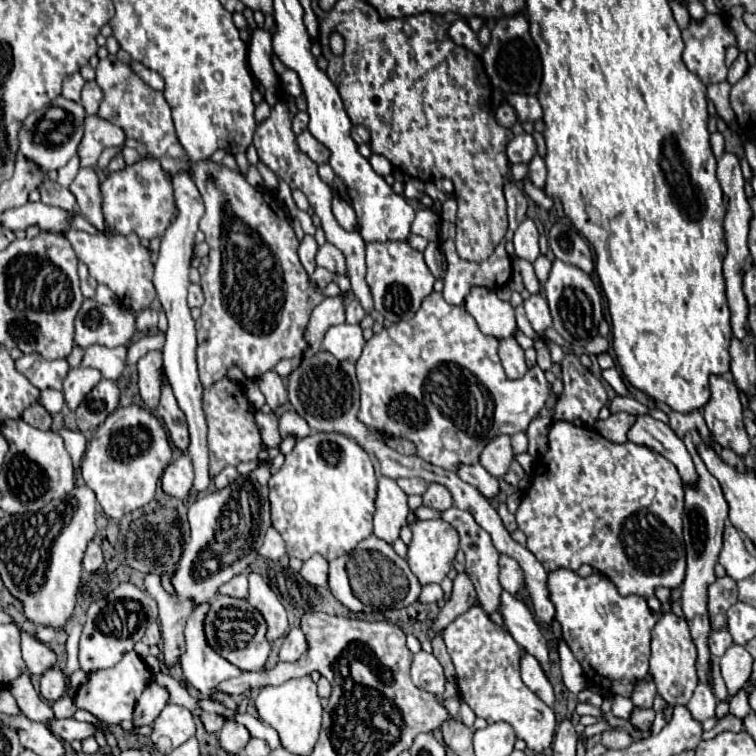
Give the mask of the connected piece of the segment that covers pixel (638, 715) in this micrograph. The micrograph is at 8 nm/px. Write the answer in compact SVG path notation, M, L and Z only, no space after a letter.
M636 708L632 712L632 718L630 718L632 726L638 728L640 732L648 732L652 728L652 722L654 722L654 710L646 710L646 708Z

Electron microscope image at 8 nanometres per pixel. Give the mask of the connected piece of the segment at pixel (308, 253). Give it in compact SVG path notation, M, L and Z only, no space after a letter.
M304 234L304 238L300 240L300 248L298 248L298 256L300 256L300 262L304 264L306 272L312 274L316 264L314 264L314 256L316 256L316 250L318 250L318 244L314 240L314 236L310 234Z

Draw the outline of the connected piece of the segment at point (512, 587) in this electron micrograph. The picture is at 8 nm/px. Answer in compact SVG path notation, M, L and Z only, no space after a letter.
M500 556L500 584L510 594L516 594L524 586L524 572L510 556Z

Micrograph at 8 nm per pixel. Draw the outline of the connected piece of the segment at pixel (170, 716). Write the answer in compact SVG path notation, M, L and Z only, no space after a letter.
M166 704L166 708L154 720L154 732L150 740L156 750L162 754L170 754L174 748L184 744L194 736L194 718L188 708L178 704Z

